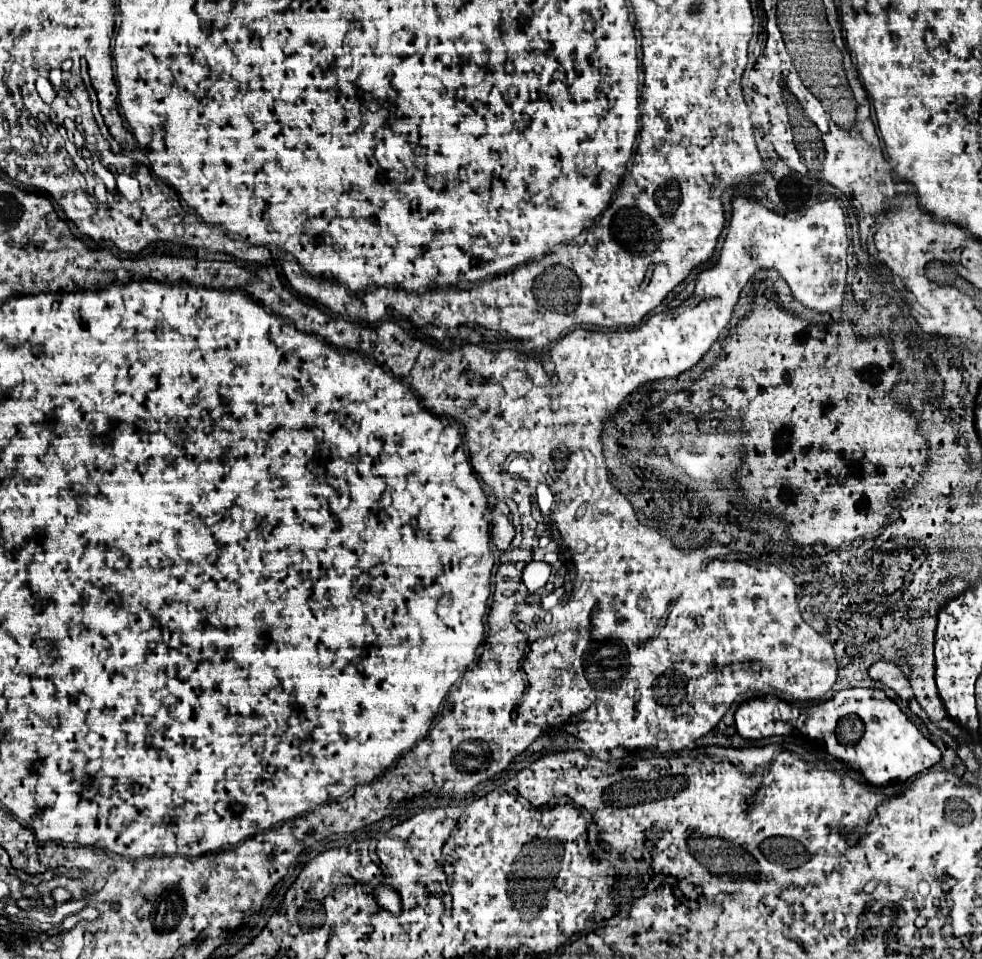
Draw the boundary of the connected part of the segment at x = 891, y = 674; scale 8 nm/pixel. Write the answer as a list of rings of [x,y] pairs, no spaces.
[[[877,661],[869,667],[869,677],[873,681],[879,681],[883,685],[887,685],[889,689],[893,689],[901,701],[909,703],[913,699],[913,691],[911,685],[907,681],[907,677],[899,671],[899,667],[895,663],[885,663],[885,661]]]

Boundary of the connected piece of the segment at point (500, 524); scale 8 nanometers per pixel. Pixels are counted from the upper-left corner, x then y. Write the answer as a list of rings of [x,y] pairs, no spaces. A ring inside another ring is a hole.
[[[498,502],[494,511],[492,509],[491,525],[491,541],[494,544],[495,550],[502,553],[507,550],[515,536],[512,515],[505,502]]]

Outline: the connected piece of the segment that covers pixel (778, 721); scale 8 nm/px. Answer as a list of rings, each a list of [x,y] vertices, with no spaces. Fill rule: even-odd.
[[[845,689],[825,703],[803,709],[791,707],[777,697],[751,699],[737,709],[735,727],[747,741],[799,731],[805,737],[823,743],[829,755],[859,771],[865,781],[875,787],[885,787],[891,781],[907,781],[909,777],[937,765],[941,759],[941,751],[919,733],[919,729],[883,691],[877,689]]]

